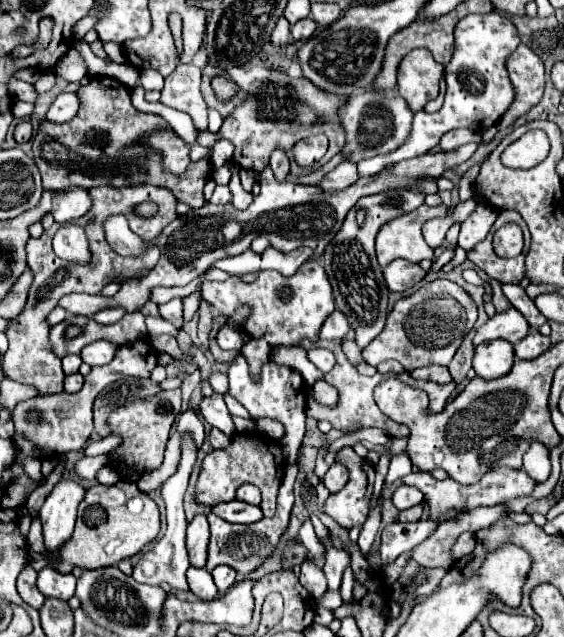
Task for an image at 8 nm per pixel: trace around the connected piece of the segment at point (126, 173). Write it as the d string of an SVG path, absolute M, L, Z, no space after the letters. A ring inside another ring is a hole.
M93 76L89 84L77 90L77 96L81 102L77 116L65 124L41 122L33 140L33 160L41 172L45 190L63 190L71 186L85 190L97 186L125 188L151 184L171 190L177 200L189 204L191 208L201 208L205 204L203 186L213 176L209 160L193 162L177 176L165 172L161 152L145 144L143 136L153 130L169 130L171 126L157 114L139 112L131 104L131 92L125 84L107 76Z

